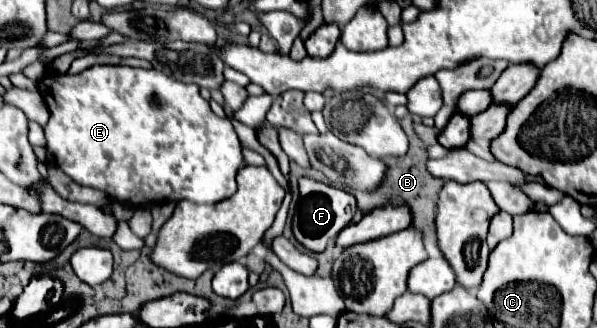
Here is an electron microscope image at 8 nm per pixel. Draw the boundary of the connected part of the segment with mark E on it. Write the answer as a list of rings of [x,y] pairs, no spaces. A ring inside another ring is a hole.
[[[91,66],[75,76],[45,76],[39,80],[39,92],[51,112],[45,126],[47,150],[77,184],[103,190],[111,200],[127,202],[135,208],[169,200],[215,204],[235,194],[235,174],[243,164],[241,142],[231,122],[213,114],[209,102],[201,98],[199,86],[167,78],[159,70]]]

